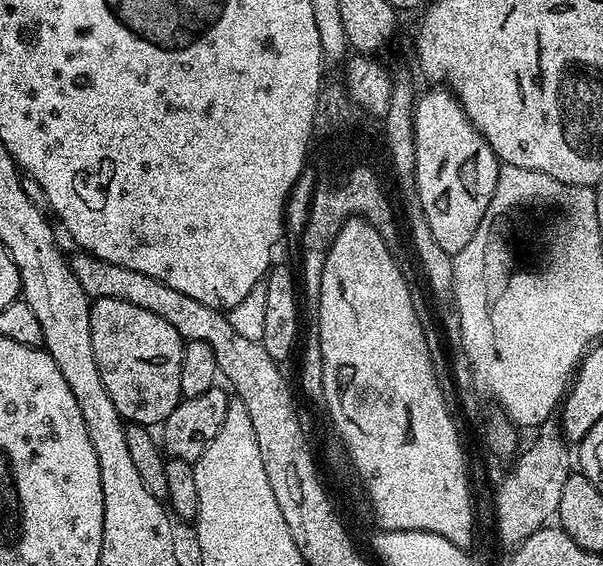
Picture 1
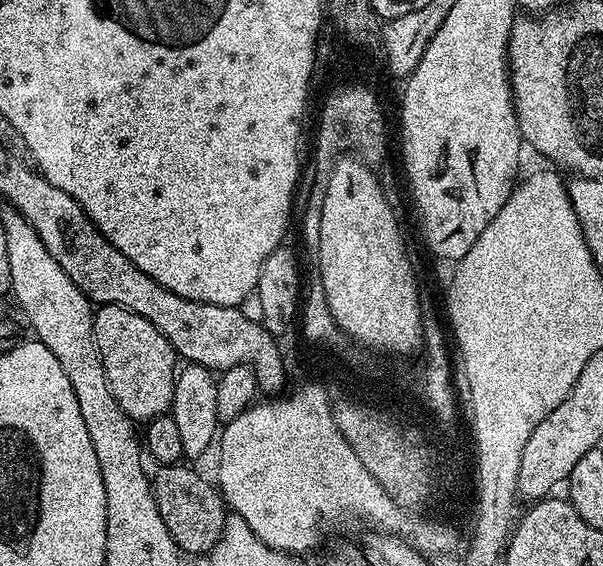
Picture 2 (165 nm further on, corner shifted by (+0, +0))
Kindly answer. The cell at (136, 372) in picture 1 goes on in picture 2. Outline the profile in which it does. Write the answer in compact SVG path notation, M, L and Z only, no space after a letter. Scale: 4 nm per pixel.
M99 305L92 325L98 354L118 406L122 406L124 413L134 422L147 422L165 415L172 407L178 371L178 355L171 342L142 314L131 312L122 305Z

